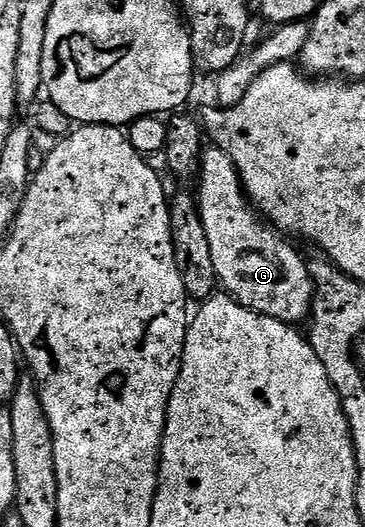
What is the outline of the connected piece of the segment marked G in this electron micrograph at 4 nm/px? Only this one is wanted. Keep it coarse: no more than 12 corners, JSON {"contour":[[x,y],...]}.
{"contour":[[202,153],[198,212],[221,290],[305,324],[310,263],[254,210],[232,157]]}

